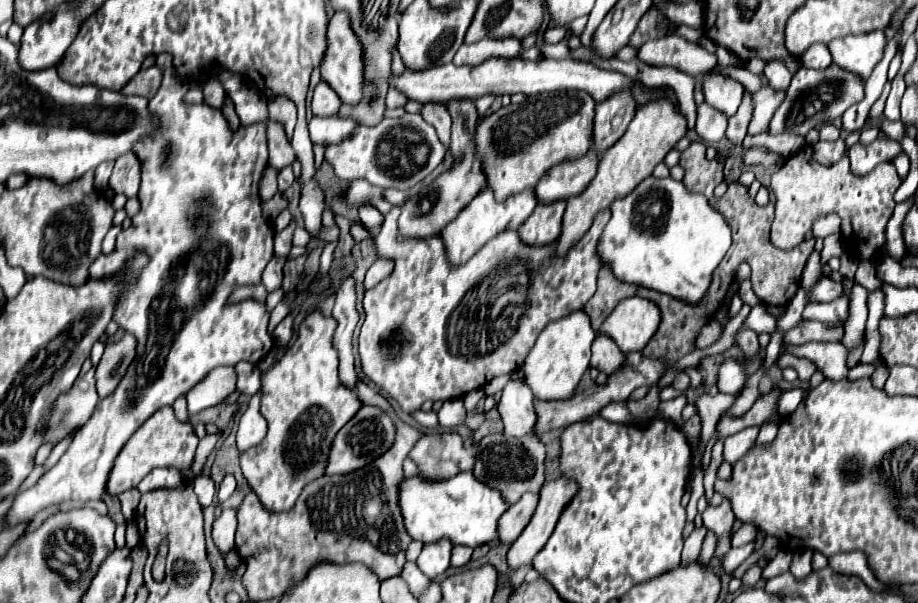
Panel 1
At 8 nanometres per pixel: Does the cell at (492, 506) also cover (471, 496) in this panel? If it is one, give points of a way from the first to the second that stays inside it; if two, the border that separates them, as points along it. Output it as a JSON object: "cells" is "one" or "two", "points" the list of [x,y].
{"cells":"one","points":[[481,504]]}

